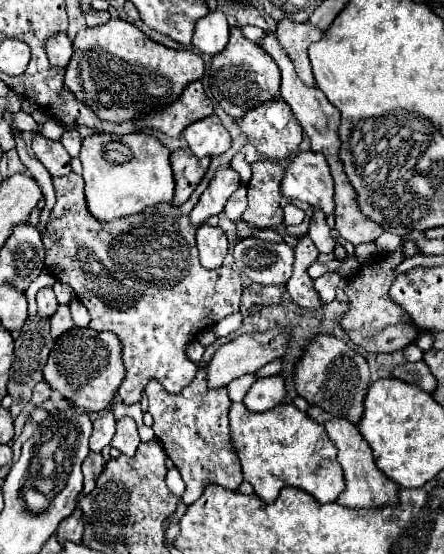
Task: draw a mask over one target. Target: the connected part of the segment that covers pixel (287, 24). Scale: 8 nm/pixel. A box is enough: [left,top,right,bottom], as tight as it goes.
[275,19,323,87]

